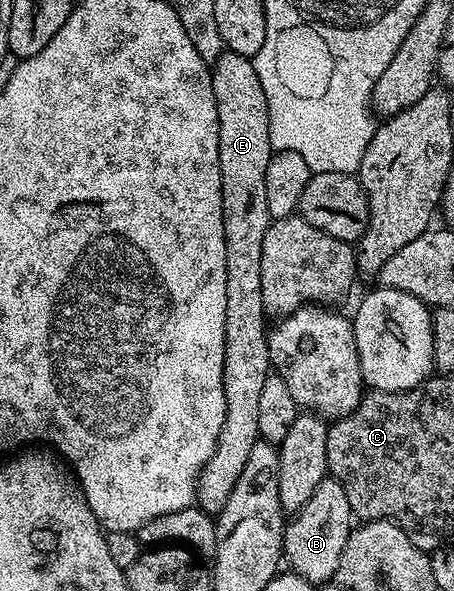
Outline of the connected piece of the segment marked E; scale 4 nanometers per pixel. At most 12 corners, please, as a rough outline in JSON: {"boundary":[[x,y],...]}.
{"boundary":[[253,58],[212,64],[224,221],[226,416],[198,478],[217,513],[272,373],[260,256],[270,118]]}

